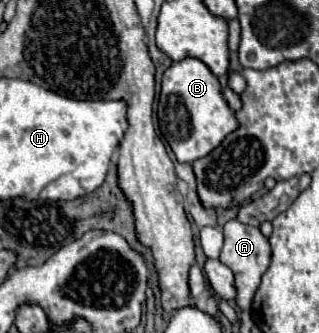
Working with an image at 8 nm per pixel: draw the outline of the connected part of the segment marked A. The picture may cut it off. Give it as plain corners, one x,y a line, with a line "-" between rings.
234,219
228,221
224,225
224,247
220,251
220,261
224,265
228,265
236,277
236,289
238,289
238,297
236,303
238,307
242,307
244,311
250,309
252,297
256,293
256,289
260,287
260,279
264,275
264,271
270,265
270,245
268,239
260,233
258,227
248,227
242,223
236,223

